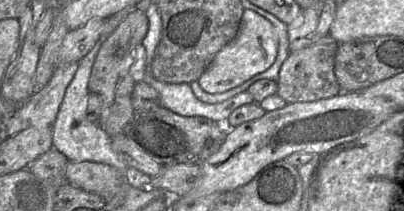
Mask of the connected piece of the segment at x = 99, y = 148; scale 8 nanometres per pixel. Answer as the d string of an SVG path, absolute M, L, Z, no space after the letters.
M100 38L87 54L77 62L77 70L65 90L56 119L51 126L52 147L65 155L68 161L103 163L123 172L128 165L112 148L111 137L99 126L96 120L89 119L87 113L89 76L102 41L103 39Z

